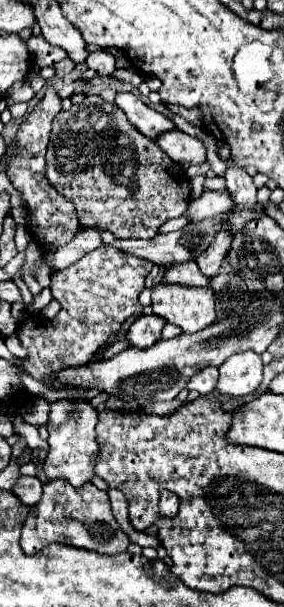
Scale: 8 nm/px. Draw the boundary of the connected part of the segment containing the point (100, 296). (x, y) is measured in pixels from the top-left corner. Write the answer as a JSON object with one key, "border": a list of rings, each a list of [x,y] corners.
{"border":[[[100,246],[76,264],[54,272],[50,292],[62,304],[62,310],[52,320],[44,316],[28,316],[18,322],[16,336],[28,352],[28,358],[22,360],[22,372],[52,390],[66,390],[66,384],[60,384],[58,380],[48,384],[46,378],[54,378],[56,372],[64,368],[88,364],[108,336],[120,330],[122,322],[142,314],[144,306],[138,302],[138,294],[144,290],[144,282],[152,266],[154,264],[144,258],[128,256],[112,246]]]}

